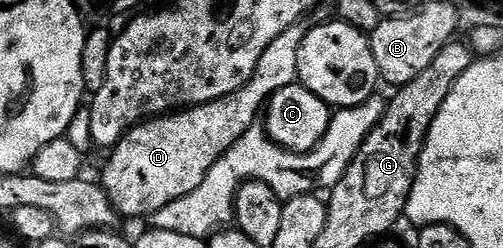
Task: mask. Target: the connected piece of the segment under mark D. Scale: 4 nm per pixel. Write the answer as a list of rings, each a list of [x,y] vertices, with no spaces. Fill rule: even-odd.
[[[292,25],[258,59],[254,75],[238,91],[205,105],[173,111],[136,126],[111,150],[102,184],[110,203],[121,218],[144,217],[156,213],[170,202],[185,197],[206,179],[210,167],[251,125],[257,124],[269,97],[282,87],[297,84],[298,51],[309,26]],[[260,113],[260,114],[259,114]],[[258,116],[258,117],[256,117]]]

